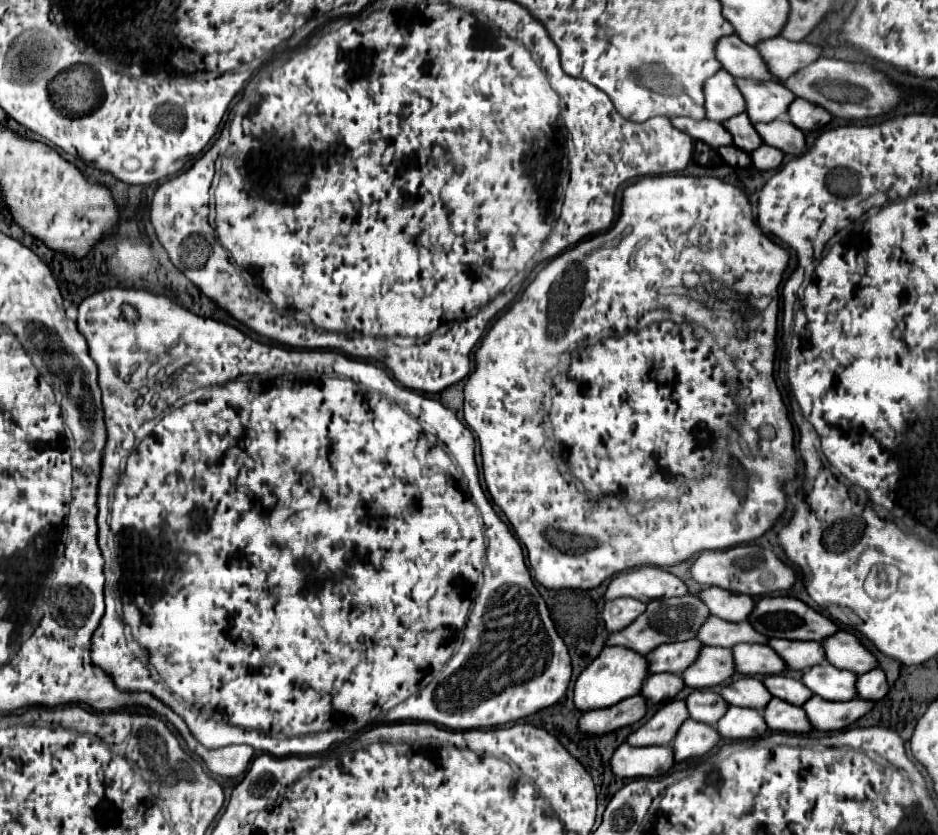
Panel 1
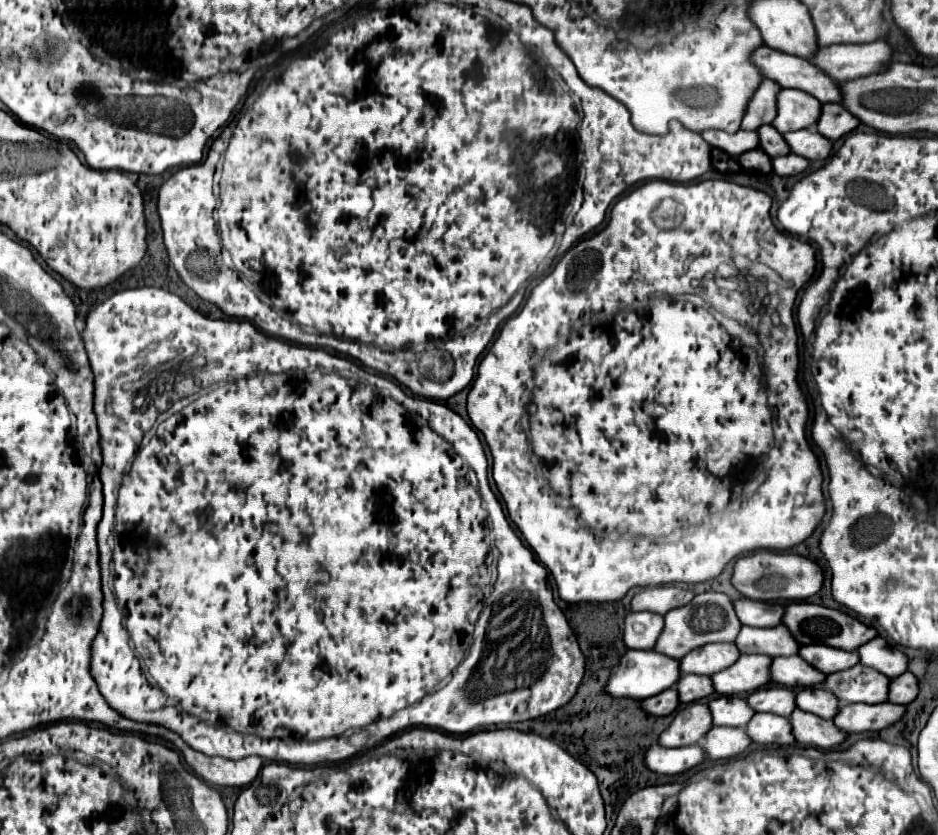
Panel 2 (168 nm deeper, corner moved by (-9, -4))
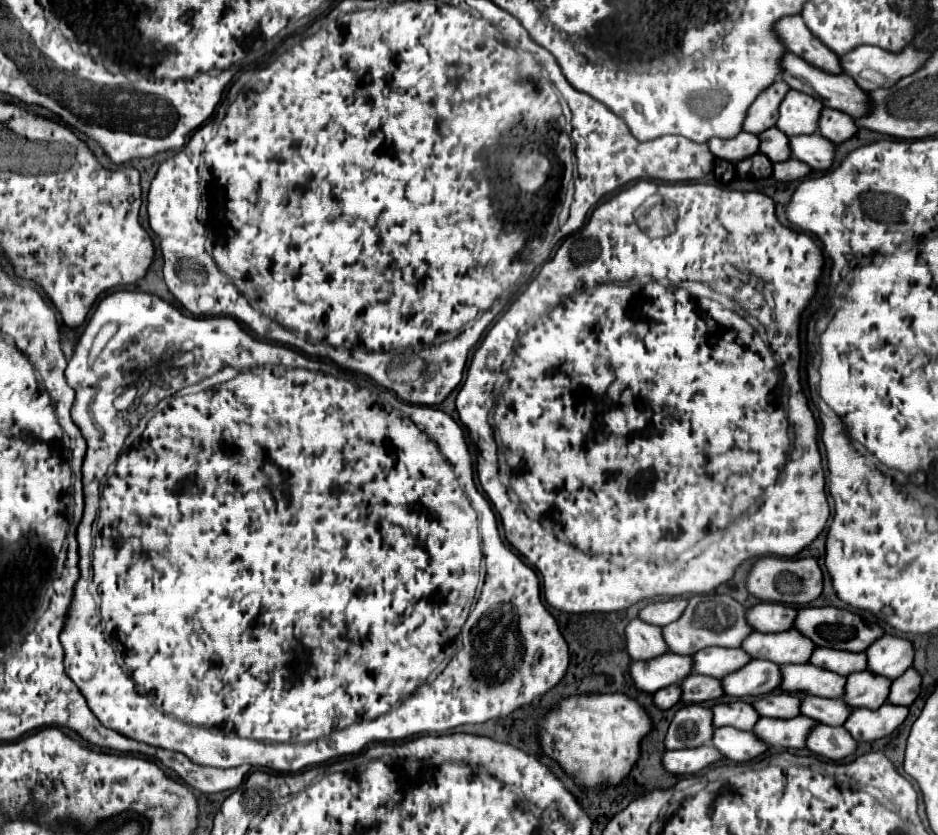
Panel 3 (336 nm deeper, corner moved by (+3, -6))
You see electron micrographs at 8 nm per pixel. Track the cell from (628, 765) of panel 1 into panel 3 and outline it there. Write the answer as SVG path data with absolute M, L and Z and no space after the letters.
M702 745L696 749L678 749L678 751L666 751L664 753L664 767L670 773L678 773L678 775L694 775L700 773L702 769L722 761L726 757L722 757L722 753L718 753L718 749L714 749L712 745Z

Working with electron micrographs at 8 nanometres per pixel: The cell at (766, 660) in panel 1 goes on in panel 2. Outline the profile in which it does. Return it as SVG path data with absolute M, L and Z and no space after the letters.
M800 655L790 657L774 657L770 663L770 681L776 685L784 685L790 689L798 687L812 687L816 683L822 683L826 677L810 667Z

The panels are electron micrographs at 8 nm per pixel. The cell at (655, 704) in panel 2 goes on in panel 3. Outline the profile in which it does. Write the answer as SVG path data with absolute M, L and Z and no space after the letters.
M670 685L670 687L664 687L664 689L660 689L660 691L654 693L654 703L660 709L670 709L680 699L682 699L682 687L680 685Z

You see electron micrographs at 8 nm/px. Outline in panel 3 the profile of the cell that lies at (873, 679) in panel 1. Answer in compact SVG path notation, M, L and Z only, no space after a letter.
M910 667L904 675L892 681L888 701L894 705L912 705L920 695L920 687L922 687L922 677L914 667Z

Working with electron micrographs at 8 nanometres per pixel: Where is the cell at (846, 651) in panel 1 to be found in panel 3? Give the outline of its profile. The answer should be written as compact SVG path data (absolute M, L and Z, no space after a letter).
M884 635L878 641L874 641L874 645L870 645L866 655L870 671L896 679L908 667L912 667L914 645L908 639L896 635Z

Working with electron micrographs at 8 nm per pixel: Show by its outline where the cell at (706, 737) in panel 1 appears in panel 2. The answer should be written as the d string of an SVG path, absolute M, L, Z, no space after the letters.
M712 727L702 741L702 749L708 759L730 759L740 755L750 745L750 737L744 729L736 727Z

